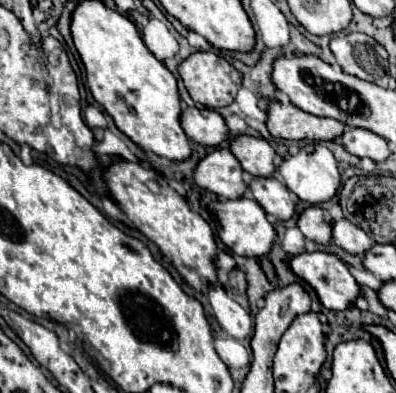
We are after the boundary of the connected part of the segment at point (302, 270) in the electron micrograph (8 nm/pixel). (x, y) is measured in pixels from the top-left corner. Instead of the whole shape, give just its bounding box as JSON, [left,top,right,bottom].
[287,252,359,310]

